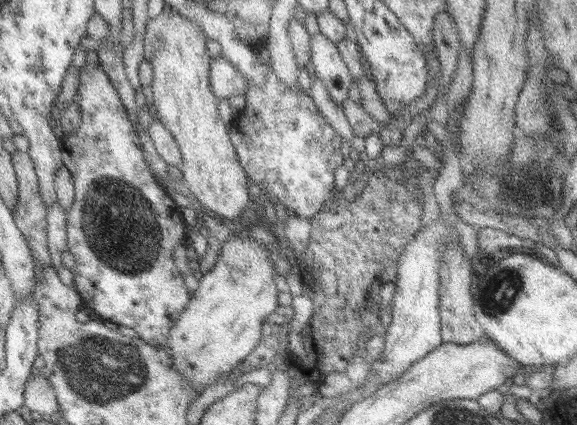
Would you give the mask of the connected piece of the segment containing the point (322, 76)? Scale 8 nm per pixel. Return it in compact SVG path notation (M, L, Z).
M319 33L309 37L308 69L311 77L322 83L332 102L341 106L353 80L340 59L335 43Z

